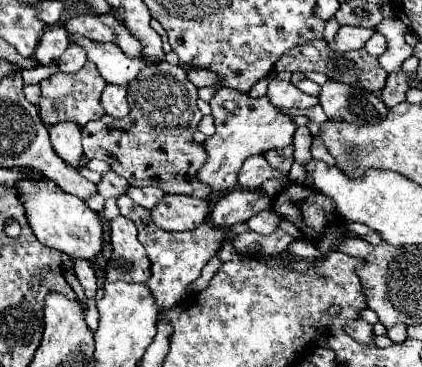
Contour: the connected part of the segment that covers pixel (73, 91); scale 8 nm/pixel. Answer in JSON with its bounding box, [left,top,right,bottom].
[38,62,106,126]

